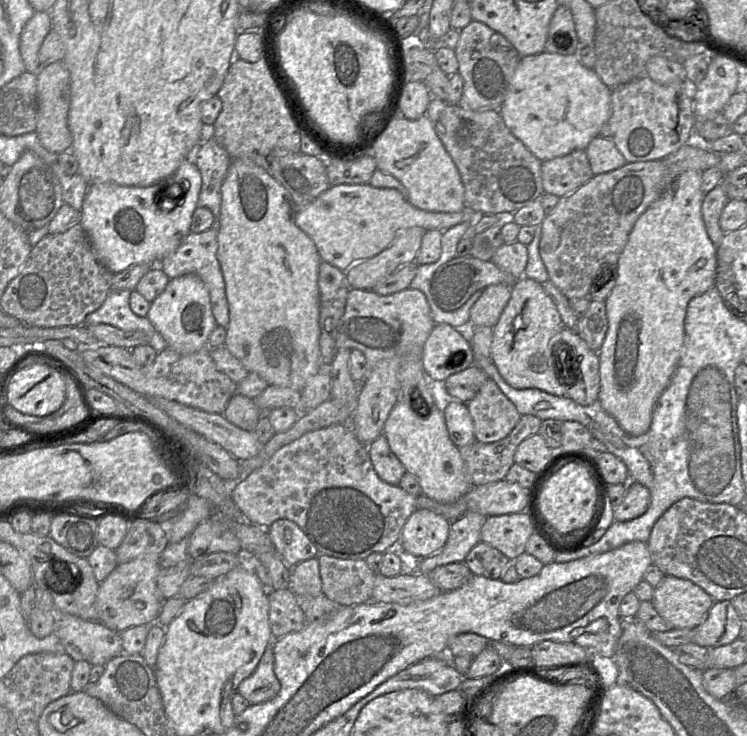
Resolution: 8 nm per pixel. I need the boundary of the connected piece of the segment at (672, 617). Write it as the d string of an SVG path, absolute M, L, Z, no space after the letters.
M665 576L654 588L651 602L673 629L694 629L706 617L715 600L690 580Z

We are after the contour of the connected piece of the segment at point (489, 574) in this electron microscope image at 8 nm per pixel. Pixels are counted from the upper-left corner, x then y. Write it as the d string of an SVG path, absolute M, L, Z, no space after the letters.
M481 541L470 550L464 563L473 575L498 580L501 579L505 569L513 561L497 549Z

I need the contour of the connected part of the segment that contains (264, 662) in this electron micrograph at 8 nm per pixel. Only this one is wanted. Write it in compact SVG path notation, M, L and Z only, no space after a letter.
M268 646L263 653L256 669L238 686L237 691L249 705L264 703L274 699L281 685L274 673L274 653Z

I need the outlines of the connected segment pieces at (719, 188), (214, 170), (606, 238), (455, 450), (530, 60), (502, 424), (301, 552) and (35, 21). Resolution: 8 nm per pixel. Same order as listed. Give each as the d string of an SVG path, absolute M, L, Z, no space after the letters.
M722 181L704 197L702 203L702 216L708 236L714 246L718 249L725 233L719 225L721 213L727 203L730 201Z
M214 139L194 146L186 159L193 164L196 163L196 166L201 174L202 184L198 196L198 206L208 208L216 218L217 224L217 219L220 214L221 186L226 176L231 159L225 149Z
M663 160L626 163L616 170L594 175L586 184L560 197L554 210L545 216L541 224L539 253L549 280L568 300L590 296L590 286L599 268L605 263L618 264L636 221L668 190L673 181L673 175Z
M398 401L390 411L382 434L407 472L417 477L423 495L439 503L452 503L471 489L465 463L459 448L450 439L443 411L437 408L428 416L419 416L406 403Z
M544 51L520 59L499 112L511 133L543 162L575 150L586 150L611 117L611 91L594 69L581 64L577 55L565 56Z
M488 379L468 403L476 441L493 443L507 437L520 420L515 405Z
M287 519L272 523L267 529L277 554L289 567L318 557L318 550L300 527Z
M35 11L25 24L20 36L20 54L26 71L37 74L40 70L38 51L51 29L52 19L46 11Z

